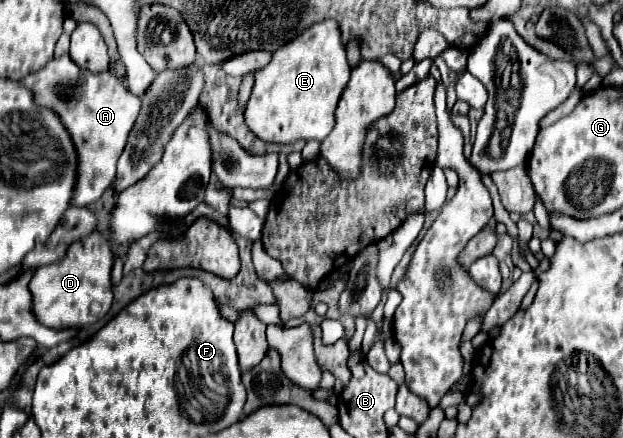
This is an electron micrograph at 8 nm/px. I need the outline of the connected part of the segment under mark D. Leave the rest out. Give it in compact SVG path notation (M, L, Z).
M95 230L91 236L73 242L61 262L37 268L29 284L37 320L49 328L83 328L101 320L109 312L113 300L113 260L111 244Z

